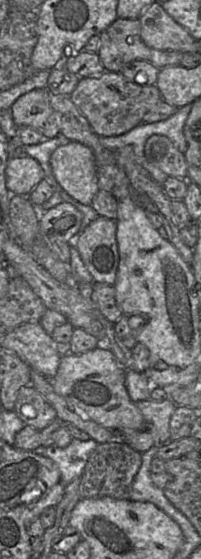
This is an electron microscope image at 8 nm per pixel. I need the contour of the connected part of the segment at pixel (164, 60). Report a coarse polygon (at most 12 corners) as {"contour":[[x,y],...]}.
{"contour":[[117,18],[100,33],[104,71],[145,60],[159,69],[184,53],[148,47],[140,19]]}

